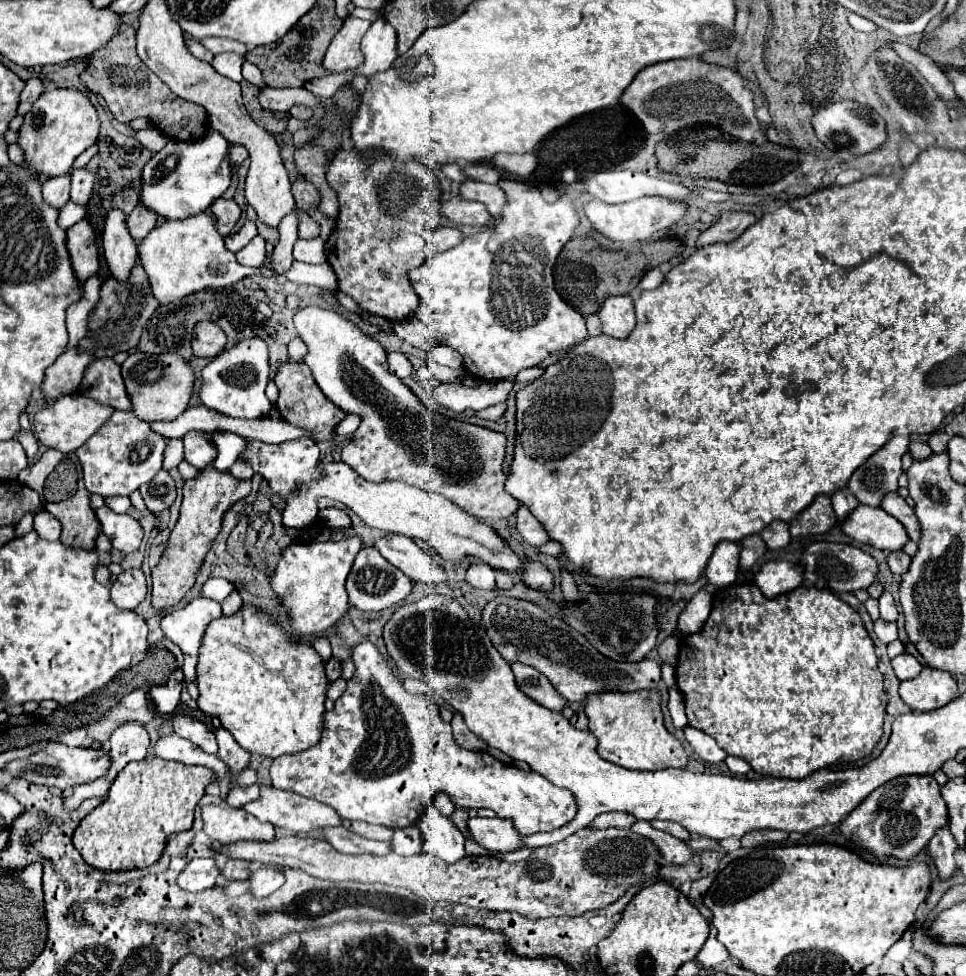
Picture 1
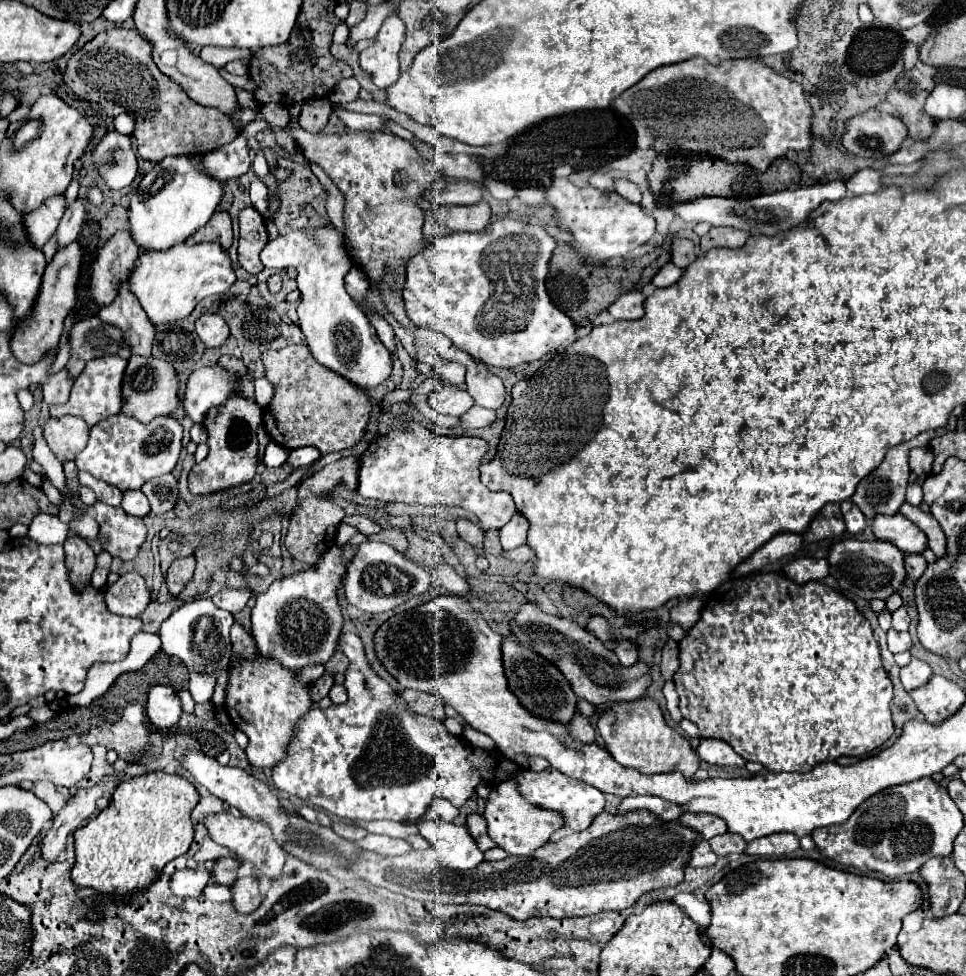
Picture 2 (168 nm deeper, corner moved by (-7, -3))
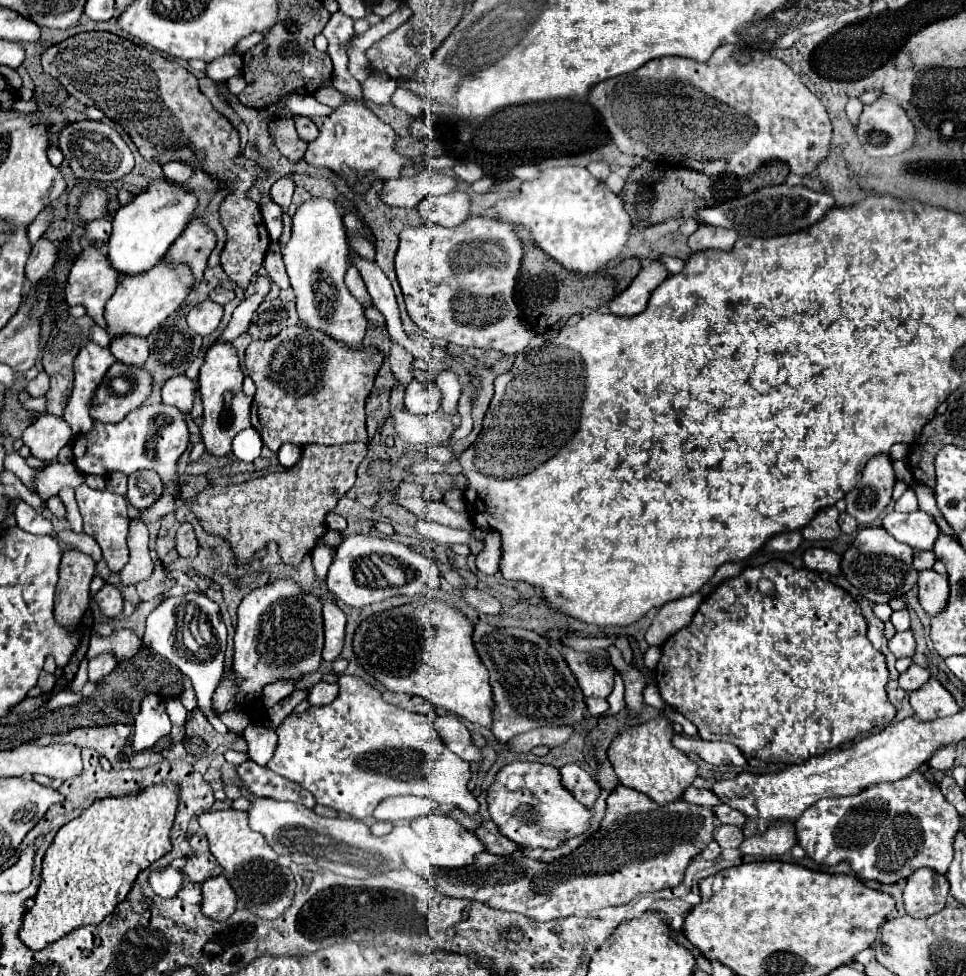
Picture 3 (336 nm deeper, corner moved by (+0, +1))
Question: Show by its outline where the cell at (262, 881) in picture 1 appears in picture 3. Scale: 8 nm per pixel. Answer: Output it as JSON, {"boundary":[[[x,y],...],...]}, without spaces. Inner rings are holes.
{"boundary":[[[220,874],[216,878],[208,878],[202,884],[202,900],[200,910],[210,920],[226,920],[236,910],[236,894],[228,886],[228,880]]]}

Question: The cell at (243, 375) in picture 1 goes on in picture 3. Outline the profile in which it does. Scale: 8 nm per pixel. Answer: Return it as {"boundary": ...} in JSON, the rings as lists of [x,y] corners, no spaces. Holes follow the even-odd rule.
{"boundary":[[[174,376],[174,378],[166,380],[166,384],[160,390],[162,402],[176,406],[186,416],[192,410],[194,388],[196,388],[196,382],[192,382],[188,376]]]}

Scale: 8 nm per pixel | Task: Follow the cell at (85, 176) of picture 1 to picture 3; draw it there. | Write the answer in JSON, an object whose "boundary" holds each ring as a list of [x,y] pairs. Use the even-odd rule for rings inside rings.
{"boundary":[[[40,238],[36,242],[36,246],[30,252],[30,258],[26,262],[26,278],[30,284],[36,284],[40,278],[44,278],[44,274],[48,274],[48,270],[54,268],[54,262],[58,258],[56,246],[52,240]]]}

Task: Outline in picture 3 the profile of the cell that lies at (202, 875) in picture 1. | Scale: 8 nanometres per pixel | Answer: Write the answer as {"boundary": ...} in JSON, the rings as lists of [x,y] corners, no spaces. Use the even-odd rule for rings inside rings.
{"boundary":[[[172,866],[152,870],[148,876],[148,884],[160,898],[174,898],[182,886],[182,874]]]}

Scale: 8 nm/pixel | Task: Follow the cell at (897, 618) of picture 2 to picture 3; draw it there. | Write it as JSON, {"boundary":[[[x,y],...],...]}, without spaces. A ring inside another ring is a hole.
{"boundary":[[[898,610],[898,612],[894,612],[892,618],[890,618],[890,622],[894,624],[896,632],[908,630],[908,628],[910,628],[910,614],[908,614],[908,610]]]}

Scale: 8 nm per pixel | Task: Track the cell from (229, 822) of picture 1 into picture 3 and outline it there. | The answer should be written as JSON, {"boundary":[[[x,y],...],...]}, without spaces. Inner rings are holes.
{"boundary":[[[234,808],[218,810],[218,812],[204,812],[198,816],[198,824],[208,838],[212,854],[216,856],[230,886],[234,888],[238,896],[236,906],[246,908],[264,920],[272,920],[284,914],[284,910],[288,910],[288,906],[294,900],[294,888],[296,888],[294,874],[290,872],[290,868],[286,866],[280,868],[278,862],[274,862],[278,860],[278,854],[268,846],[262,834],[254,832],[248,826],[248,812],[234,810]]]}

